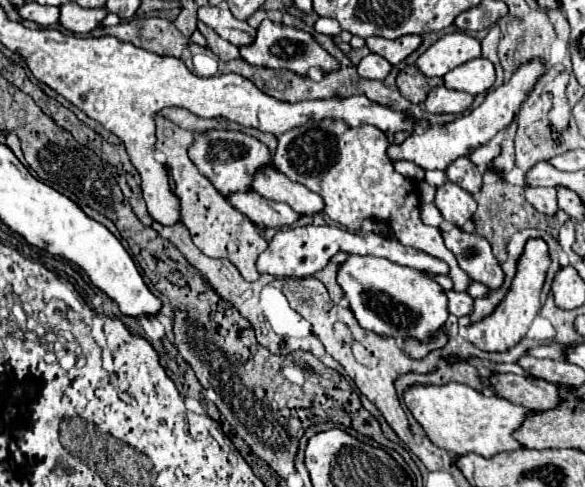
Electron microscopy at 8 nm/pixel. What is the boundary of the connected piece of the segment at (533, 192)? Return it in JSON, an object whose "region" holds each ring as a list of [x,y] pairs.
{"region":[[[526,187],[524,195],[528,203],[532,203],[544,215],[552,215],[558,209],[556,191],[552,187]]]}

